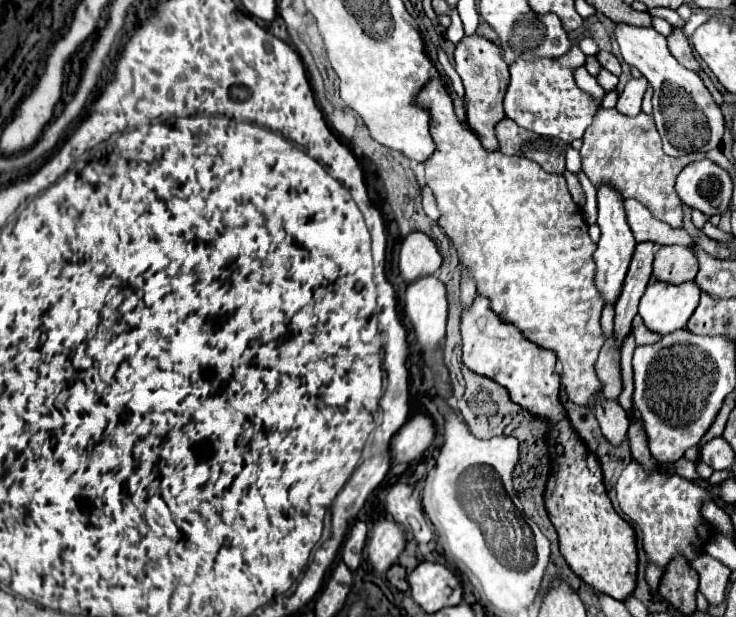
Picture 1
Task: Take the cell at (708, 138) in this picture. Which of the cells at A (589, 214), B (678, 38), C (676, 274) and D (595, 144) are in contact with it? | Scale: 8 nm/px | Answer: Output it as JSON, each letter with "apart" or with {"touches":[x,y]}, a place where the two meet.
{"A":"apart","B":{"touches":[676,58]},"C":"apart","D":{"touches":[660,141]}}

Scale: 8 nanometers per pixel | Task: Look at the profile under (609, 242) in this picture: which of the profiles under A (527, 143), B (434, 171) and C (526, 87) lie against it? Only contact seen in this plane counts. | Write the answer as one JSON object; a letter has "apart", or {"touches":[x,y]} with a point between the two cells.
{"A":"apart","B":{"touches":[594,275]},"C":"apart"}

